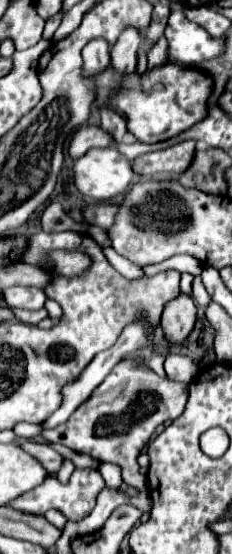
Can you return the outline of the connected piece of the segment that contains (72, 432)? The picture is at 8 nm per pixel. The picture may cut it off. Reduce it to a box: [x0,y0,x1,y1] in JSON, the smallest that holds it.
[42,360,186,492]

